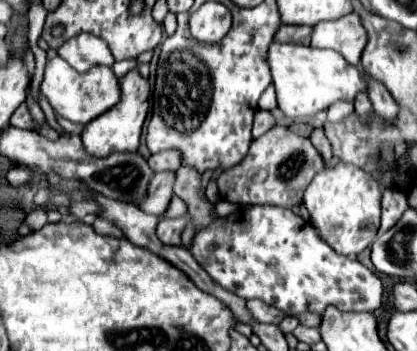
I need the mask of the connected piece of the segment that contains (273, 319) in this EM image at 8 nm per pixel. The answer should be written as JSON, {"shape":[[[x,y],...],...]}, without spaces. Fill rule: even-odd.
{"shape":[[[250,299],[250,301],[246,301],[246,307],[248,307],[248,311],[252,313],[252,317],[254,317],[258,323],[280,323],[280,321],[286,317],[284,311],[272,307],[272,305],[266,305],[266,303],[260,301],[260,299]]]}

